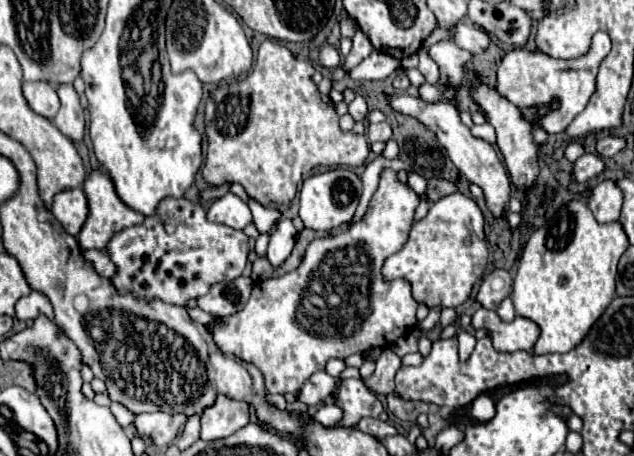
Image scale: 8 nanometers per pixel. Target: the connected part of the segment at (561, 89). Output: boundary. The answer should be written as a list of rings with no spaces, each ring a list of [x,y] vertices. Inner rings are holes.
[[[597,32],[591,42],[591,52],[587,52],[587,56],[581,56],[577,60],[555,60],[543,52],[527,52],[515,48],[503,56],[503,62],[497,70],[497,92],[511,104],[515,104],[527,122],[537,124],[547,134],[565,132],[571,120],[587,106],[587,100],[595,90],[595,72],[609,50],[611,40],[605,32]],[[553,100],[559,102],[557,110],[539,116],[537,108],[549,106]]]

